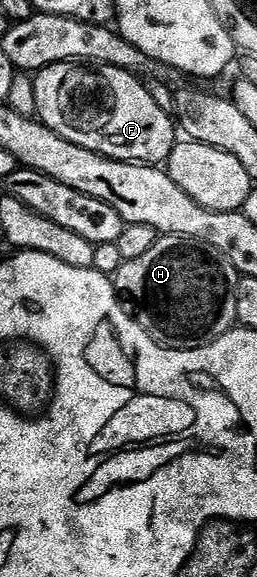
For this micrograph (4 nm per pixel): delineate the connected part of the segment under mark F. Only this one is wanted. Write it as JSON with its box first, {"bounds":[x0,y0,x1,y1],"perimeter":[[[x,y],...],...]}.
{"bounds":[32,61,178,166],"perimeter":[[[63,61],[62,63],[54,63],[50,67],[39,70],[35,74],[32,86],[34,87],[34,95],[36,96],[36,112],[39,120],[43,121],[46,128],[54,131],[62,139],[66,139],[78,147],[86,147],[86,151],[94,151],[104,157],[112,157],[115,161],[135,161],[137,163],[159,166],[161,163],[167,162],[170,151],[174,148],[178,140],[178,126],[175,120],[173,120],[169,113],[162,111],[162,107],[158,107],[158,103],[154,103],[147,84],[137,74],[127,73],[125,69],[119,69],[113,65],[97,65],[82,61]]]}

